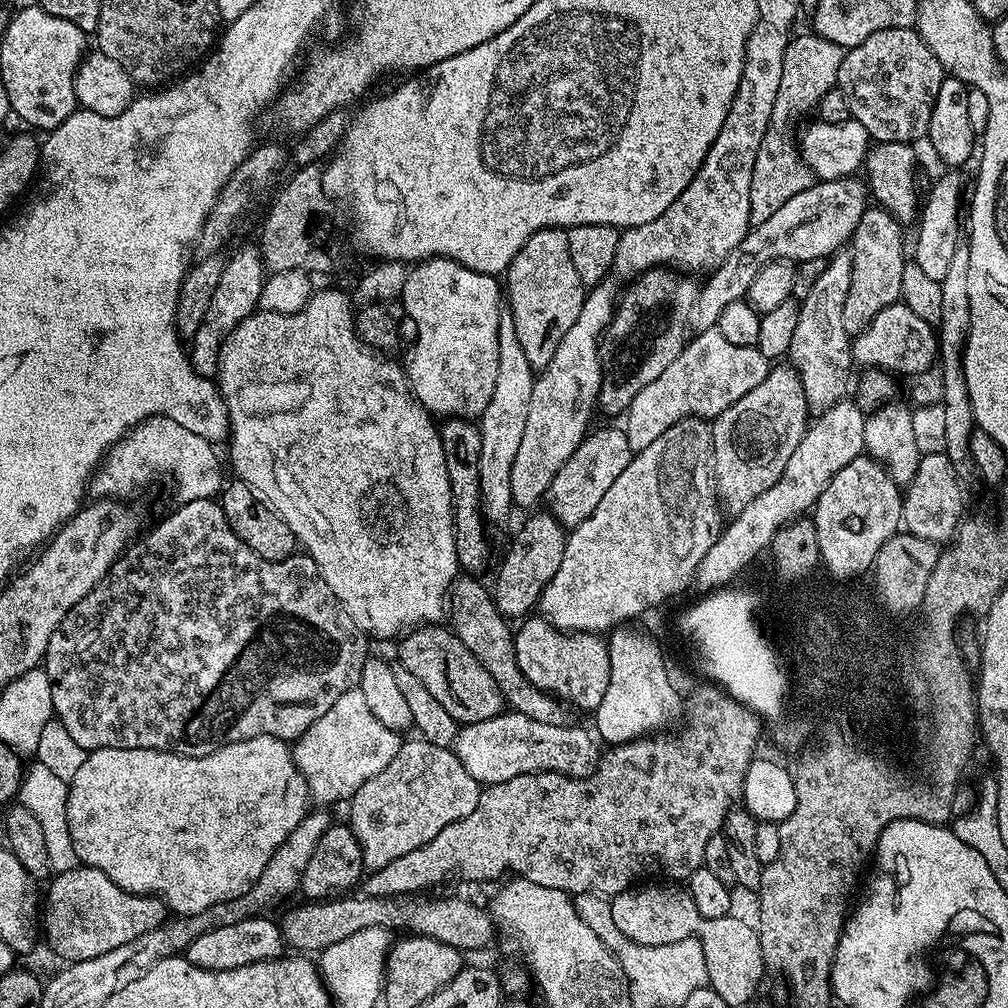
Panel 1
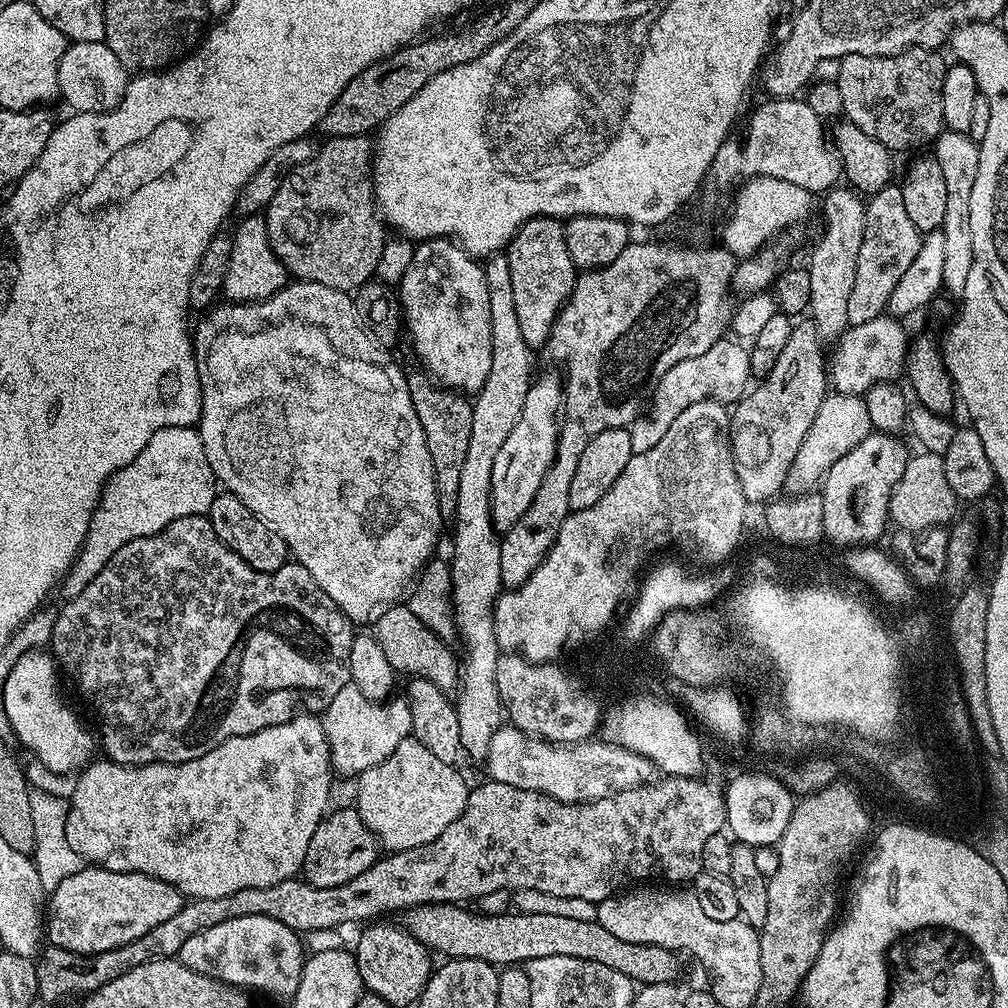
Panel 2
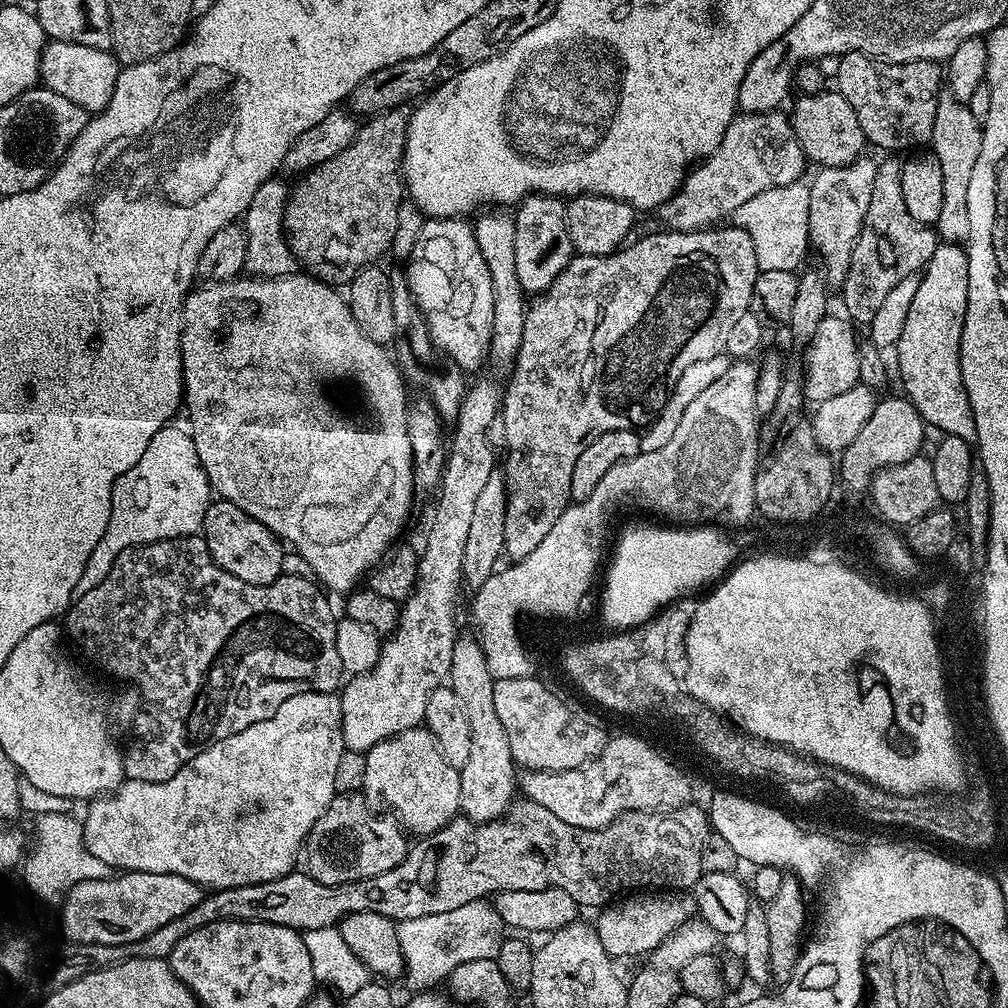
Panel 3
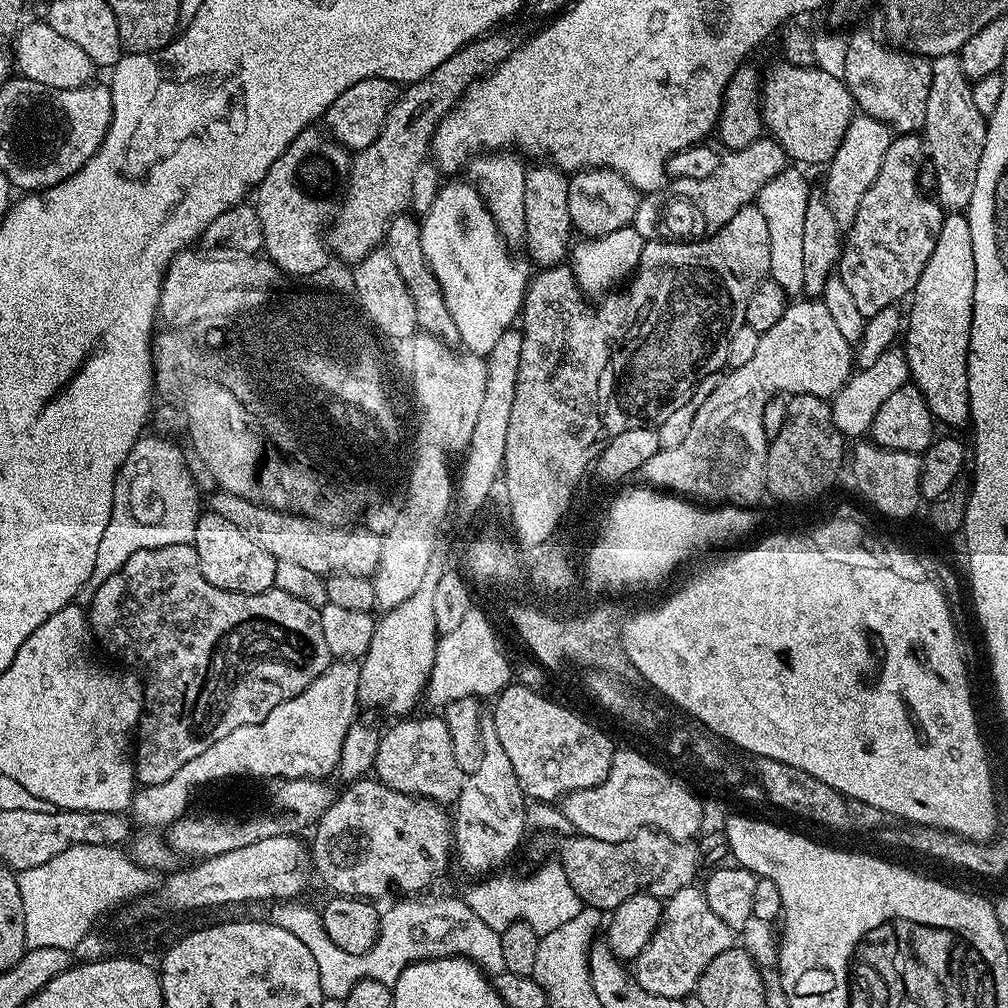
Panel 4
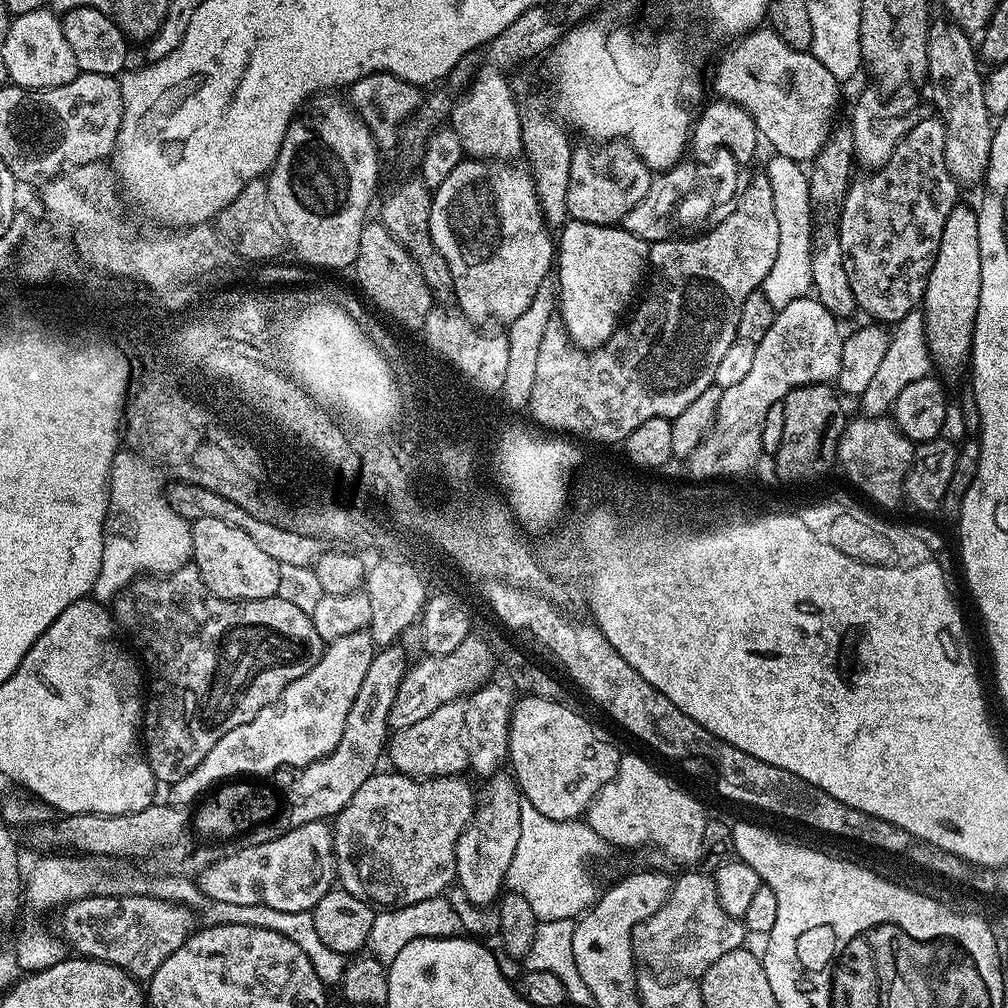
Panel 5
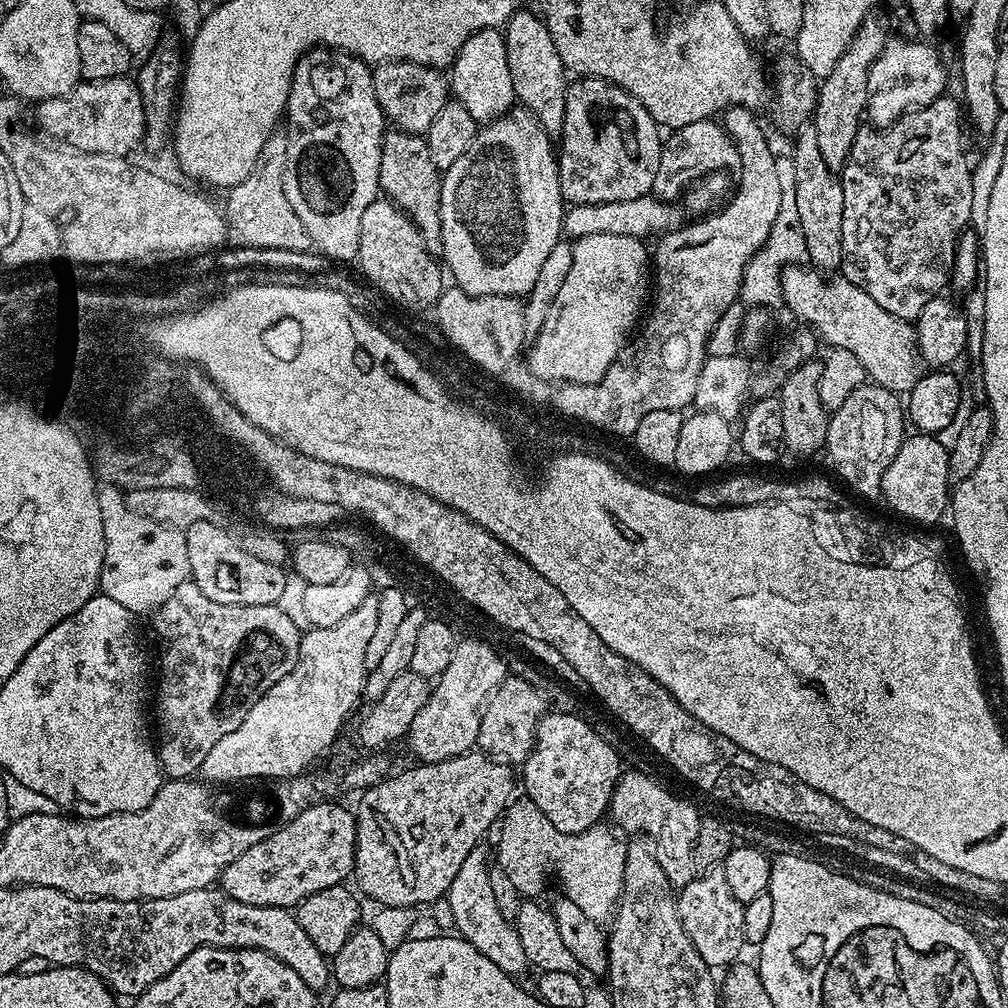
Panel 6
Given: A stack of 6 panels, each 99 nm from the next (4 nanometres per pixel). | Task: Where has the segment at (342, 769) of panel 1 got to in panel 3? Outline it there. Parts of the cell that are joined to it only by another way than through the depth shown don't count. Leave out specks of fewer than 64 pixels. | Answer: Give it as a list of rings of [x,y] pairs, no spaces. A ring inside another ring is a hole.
[[[480,380],[473,388],[471,385],[465,391],[460,413],[454,421],[456,430],[450,434],[450,447],[446,452],[444,474],[438,485],[440,497],[437,498],[436,509],[432,512],[432,525],[429,526],[428,537],[424,540],[424,552],[422,548],[419,553],[420,569],[416,572],[416,586],[399,609],[395,632],[381,643],[378,662],[369,672],[353,675],[339,693],[344,747],[349,753],[363,754],[370,751],[378,742],[394,734],[402,734],[411,728],[421,727],[426,714],[426,702],[430,702],[430,694],[434,694],[434,690],[449,679],[454,642],[458,635],[456,587],[461,587],[464,575],[462,554],[466,554],[466,537],[470,535],[470,521],[474,515],[474,506],[478,502],[478,494],[482,494],[486,482],[490,482],[490,474],[497,467],[496,456],[492,453],[492,440],[488,437],[488,427],[495,420],[497,423],[501,412],[501,382],[499,384],[496,380]]]

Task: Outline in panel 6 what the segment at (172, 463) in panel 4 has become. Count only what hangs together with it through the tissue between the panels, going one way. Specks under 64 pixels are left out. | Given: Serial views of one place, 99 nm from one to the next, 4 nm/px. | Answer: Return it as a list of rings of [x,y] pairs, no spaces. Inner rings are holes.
[[[105,484],[98,491],[98,510],[102,510],[102,530],[106,538],[106,554],[102,562],[99,591],[103,595],[114,598],[114,602],[126,606],[133,614],[151,614],[156,611],[182,582],[190,576],[190,554],[186,554],[186,538],[178,528],[165,528],[147,520],[145,516],[134,514],[126,506],[125,493],[115,484]]]

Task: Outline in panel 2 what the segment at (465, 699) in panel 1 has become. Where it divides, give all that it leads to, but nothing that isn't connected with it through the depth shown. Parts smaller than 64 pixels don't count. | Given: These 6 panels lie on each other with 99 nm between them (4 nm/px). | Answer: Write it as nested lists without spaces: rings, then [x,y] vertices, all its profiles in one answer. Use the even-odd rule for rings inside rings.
[[[397,602],[385,607],[375,617],[370,634],[382,646],[386,659],[397,674],[410,672],[410,676],[434,682],[442,691],[451,693],[460,683],[458,656],[451,652],[449,645],[440,640],[426,625],[422,624],[417,615],[412,614],[407,603]]]

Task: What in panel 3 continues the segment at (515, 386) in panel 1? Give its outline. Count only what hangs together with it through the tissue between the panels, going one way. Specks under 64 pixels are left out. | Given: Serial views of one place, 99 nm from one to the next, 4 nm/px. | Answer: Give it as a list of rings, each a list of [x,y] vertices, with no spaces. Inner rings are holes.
[[[488,210],[481,213],[474,222],[475,238],[482,258],[490,272],[494,286],[494,330],[490,338],[488,355],[491,363],[511,365],[522,346],[522,330],[526,327],[528,304],[522,282],[518,282],[518,270],[515,267],[514,218],[502,213],[502,210]],[[457,635],[452,655],[450,686],[454,694],[458,694],[458,702],[462,702],[462,710],[466,710],[466,722],[470,726],[470,758],[466,758],[466,766],[460,769],[460,812],[469,820],[484,824],[488,820],[497,820],[508,811],[518,792],[517,765],[512,758],[510,742],[506,738],[506,730],[502,730],[502,722],[494,711],[494,686],[490,670],[486,666],[486,654],[482,650],[479,639],[475,635]]]

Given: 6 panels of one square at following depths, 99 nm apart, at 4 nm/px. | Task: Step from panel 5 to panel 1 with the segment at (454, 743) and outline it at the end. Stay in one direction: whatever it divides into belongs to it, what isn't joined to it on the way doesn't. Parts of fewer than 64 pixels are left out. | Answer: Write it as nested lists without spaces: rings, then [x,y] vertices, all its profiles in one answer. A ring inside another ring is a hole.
[[[405,739],[394,759],[370,782],[362,782],[347,805],[346,820],[362,850],[365,869],[381,868],[418,846],[426,846],[450,822],[466,818],[478,806],[482,786],[462,766],[455,751],[415,739]]]

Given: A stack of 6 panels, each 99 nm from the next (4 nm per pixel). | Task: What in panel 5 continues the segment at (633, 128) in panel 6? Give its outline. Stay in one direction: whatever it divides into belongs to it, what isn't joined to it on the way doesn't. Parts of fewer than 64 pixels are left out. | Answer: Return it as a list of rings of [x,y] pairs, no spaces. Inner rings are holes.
[[[623,138],[595,146],[588,142],[580,143],[573,147],[570,158],[570,187],[566,193],[568,215],[573,220],[591,224],[619,225],[646,197],[654,173]]]

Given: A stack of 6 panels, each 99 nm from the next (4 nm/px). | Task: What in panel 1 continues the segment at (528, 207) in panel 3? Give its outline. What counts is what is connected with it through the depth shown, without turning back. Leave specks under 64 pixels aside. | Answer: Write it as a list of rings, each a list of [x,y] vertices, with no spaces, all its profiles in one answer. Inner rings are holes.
[[[562,228],[538,230],[538,234],[531,236],[522,246],[522,250],[518,250],[514,262],[508,267],[506,279],[508,279],[508,284],[506,280],[506,306],[512,311],[514,330],[518,334],[518,342],[522,345],[522,350],[526,354],[526,362],[530,362],[533,370],[543,370],[546,366],[550,366],[550,358],[554,358],[554,353],[558,350],[558,342],[562,342],[566,330],[570,330],[570,326],[574,326],[574,321],[578,319],[578,310],[582,310],[582,302],[586,295],[586,285],[578,278],[578,270],[574,270],[574,261],[570,258],[570,242],[568,241],[567,231]]]

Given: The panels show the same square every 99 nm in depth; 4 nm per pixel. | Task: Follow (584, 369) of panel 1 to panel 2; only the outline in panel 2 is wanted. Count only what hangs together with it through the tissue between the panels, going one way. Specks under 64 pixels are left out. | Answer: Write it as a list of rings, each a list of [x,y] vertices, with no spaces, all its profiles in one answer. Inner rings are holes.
[[[539,375],[533,379],[526,403],[522,405],[522,415],[514,430],[510,430],[510,438],[502,442],[502,450],[498,450],[498,458],[494,458],[494,474],[490,474],[490,514],[497,533],[507,532],[526,510],[530,510],[530,502],[534,502],[534,494],[546,470],[550,470],[550,462],[554,462],[563,407],[564,385],[559,375]]]

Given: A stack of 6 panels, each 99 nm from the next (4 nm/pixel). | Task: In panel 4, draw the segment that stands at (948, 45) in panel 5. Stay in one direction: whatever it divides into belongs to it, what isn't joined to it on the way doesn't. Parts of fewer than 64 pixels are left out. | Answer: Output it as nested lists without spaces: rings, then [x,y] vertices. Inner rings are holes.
[[[959,55],[937,56],[932,60],[930,98],[926,102],[926,122],[922,129],[930,168],[936,171],[936,192],[941,208],[949,213],[963,213],[974,198],[974,182],[978,182],[978,162],[982,162],[982,146],[986,146],[988,120],[978,114],[972,97],[973,81],[964,73]]]

